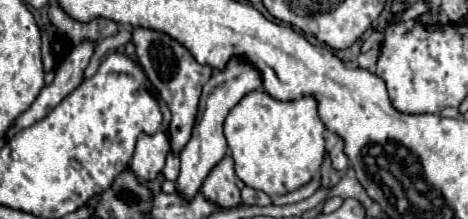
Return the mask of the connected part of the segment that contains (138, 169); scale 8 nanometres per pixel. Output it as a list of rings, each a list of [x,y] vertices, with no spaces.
[[[157,131],[153,135],[139,135],[131,159],[133,173],[143,181],[153,181],[165,165],[167,151],[169,151],[169,141],[163,131]]]

